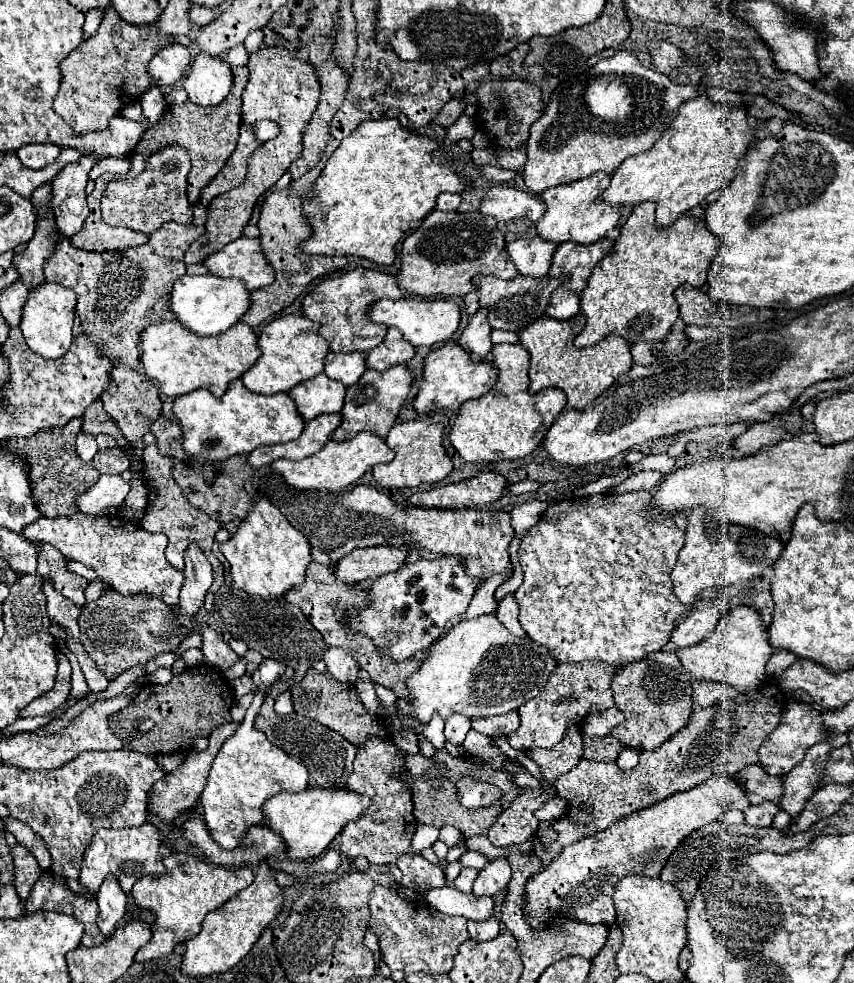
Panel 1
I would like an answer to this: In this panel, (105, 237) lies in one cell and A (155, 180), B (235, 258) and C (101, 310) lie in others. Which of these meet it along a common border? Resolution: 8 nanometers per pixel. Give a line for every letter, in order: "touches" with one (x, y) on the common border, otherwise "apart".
A: touches (110, 224)
B: apart
C: touches (106, 251)

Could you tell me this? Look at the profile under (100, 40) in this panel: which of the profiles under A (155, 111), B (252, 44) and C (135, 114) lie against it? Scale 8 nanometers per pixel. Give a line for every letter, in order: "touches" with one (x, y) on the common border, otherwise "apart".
A: touches (147, 92)
B: apart
C: touches (128, 104)

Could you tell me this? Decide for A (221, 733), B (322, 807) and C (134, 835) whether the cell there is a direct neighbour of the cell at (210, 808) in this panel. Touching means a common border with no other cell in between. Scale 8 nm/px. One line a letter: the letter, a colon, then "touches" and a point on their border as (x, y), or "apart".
A: touches (211, 765)
B: touches (276, 794)
C: apart

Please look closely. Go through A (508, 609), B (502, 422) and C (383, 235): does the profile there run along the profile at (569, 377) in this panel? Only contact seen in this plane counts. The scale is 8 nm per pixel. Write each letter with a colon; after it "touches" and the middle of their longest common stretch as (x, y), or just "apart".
A: apart
B: touches (542, 388)
C: apart

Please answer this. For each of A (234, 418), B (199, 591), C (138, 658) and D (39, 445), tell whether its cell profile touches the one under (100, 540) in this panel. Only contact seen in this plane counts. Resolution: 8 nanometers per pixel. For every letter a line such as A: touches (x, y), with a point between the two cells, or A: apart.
A: apart
B: touches (179, 591)
C: touches (143, 594)
D: touches (59, 515)

